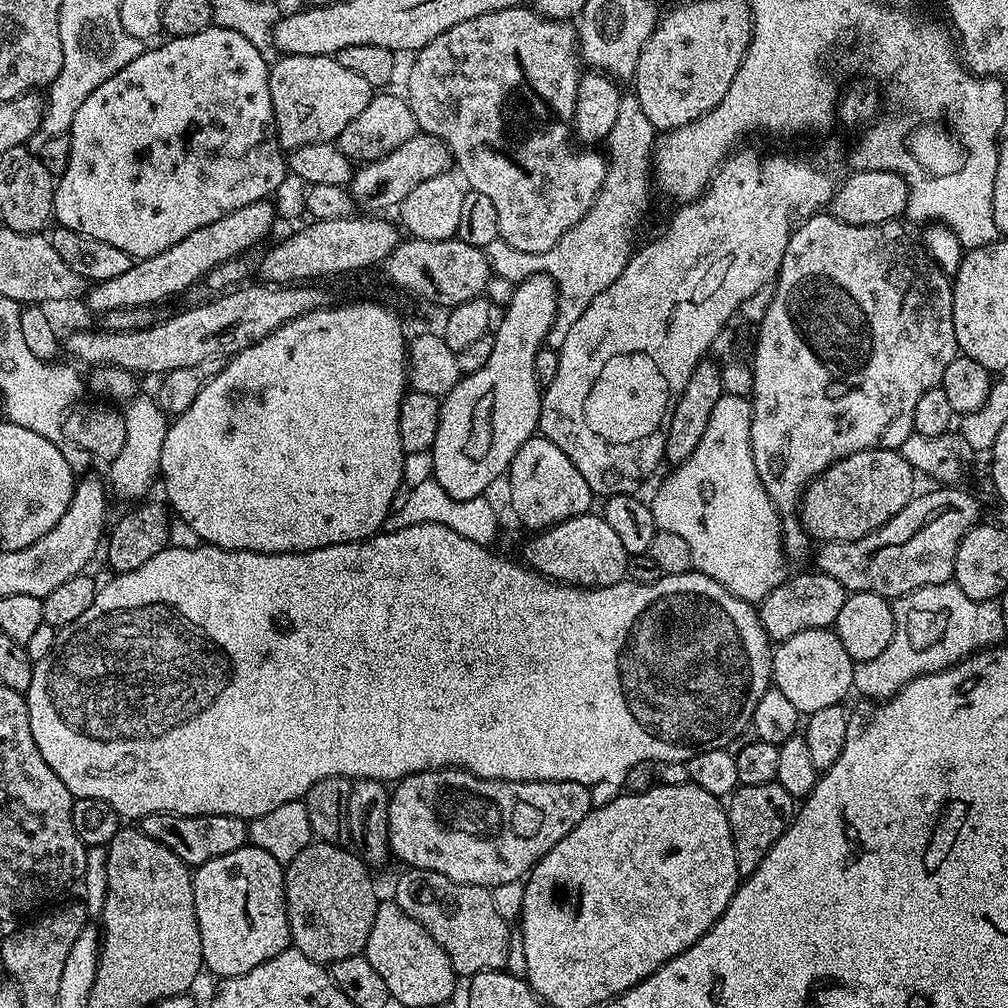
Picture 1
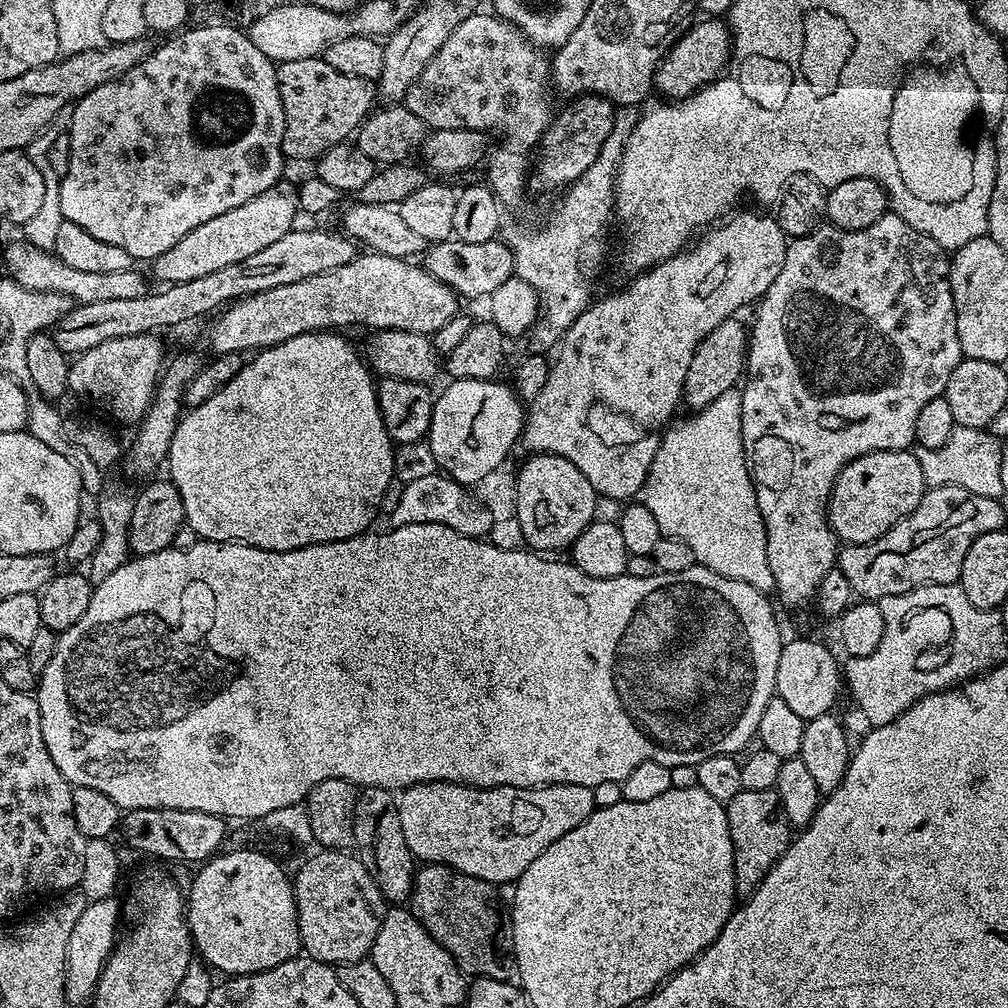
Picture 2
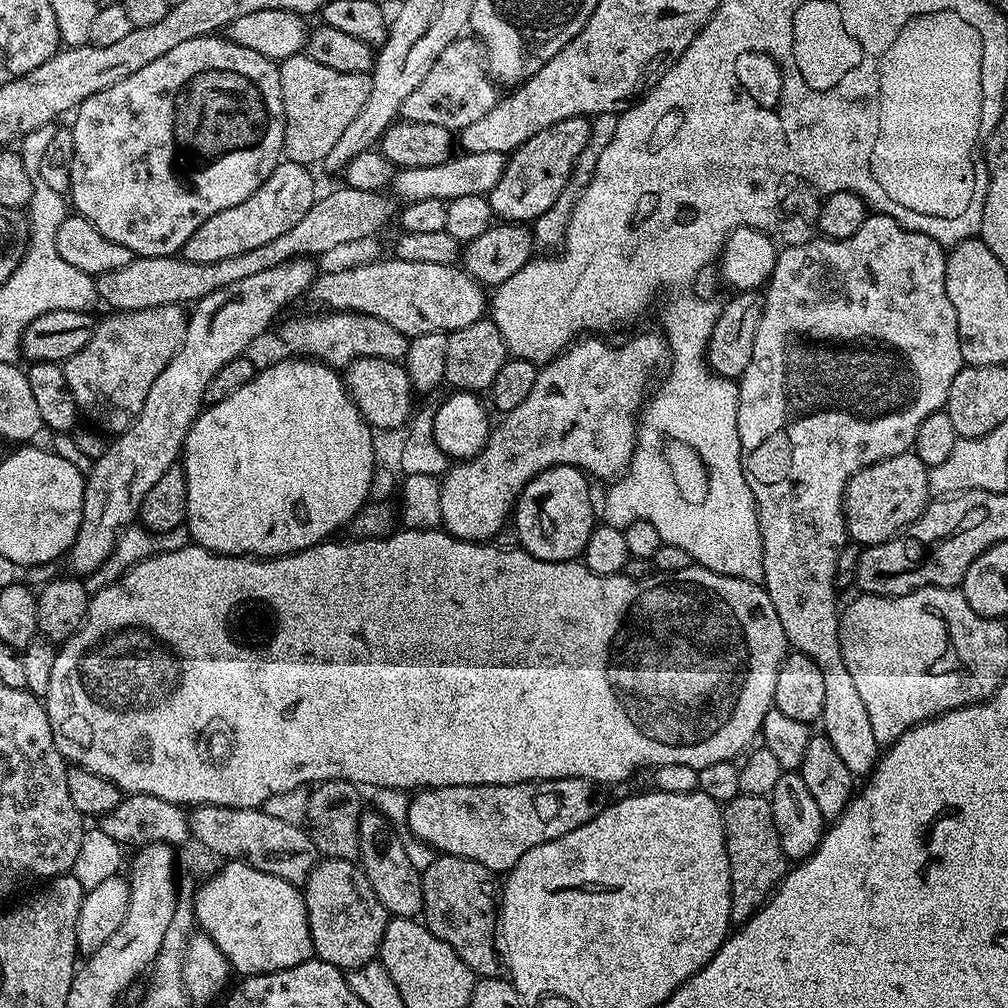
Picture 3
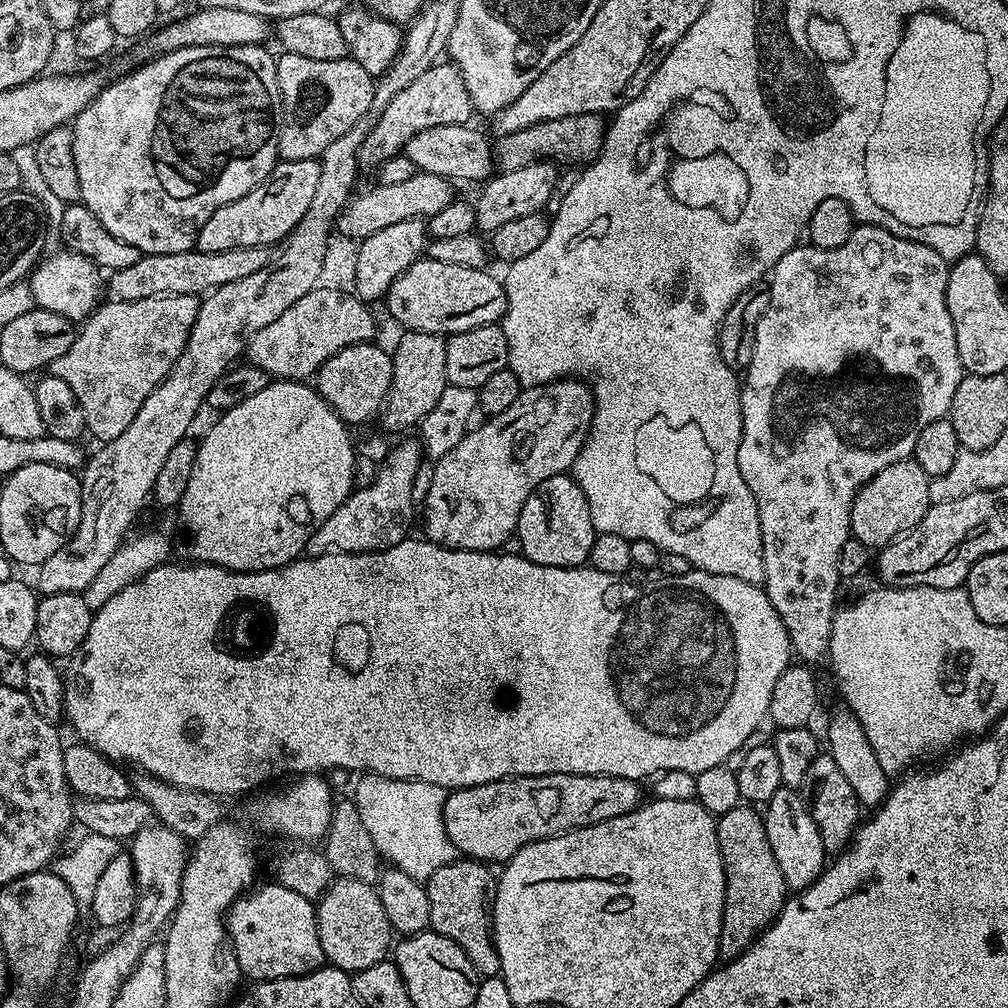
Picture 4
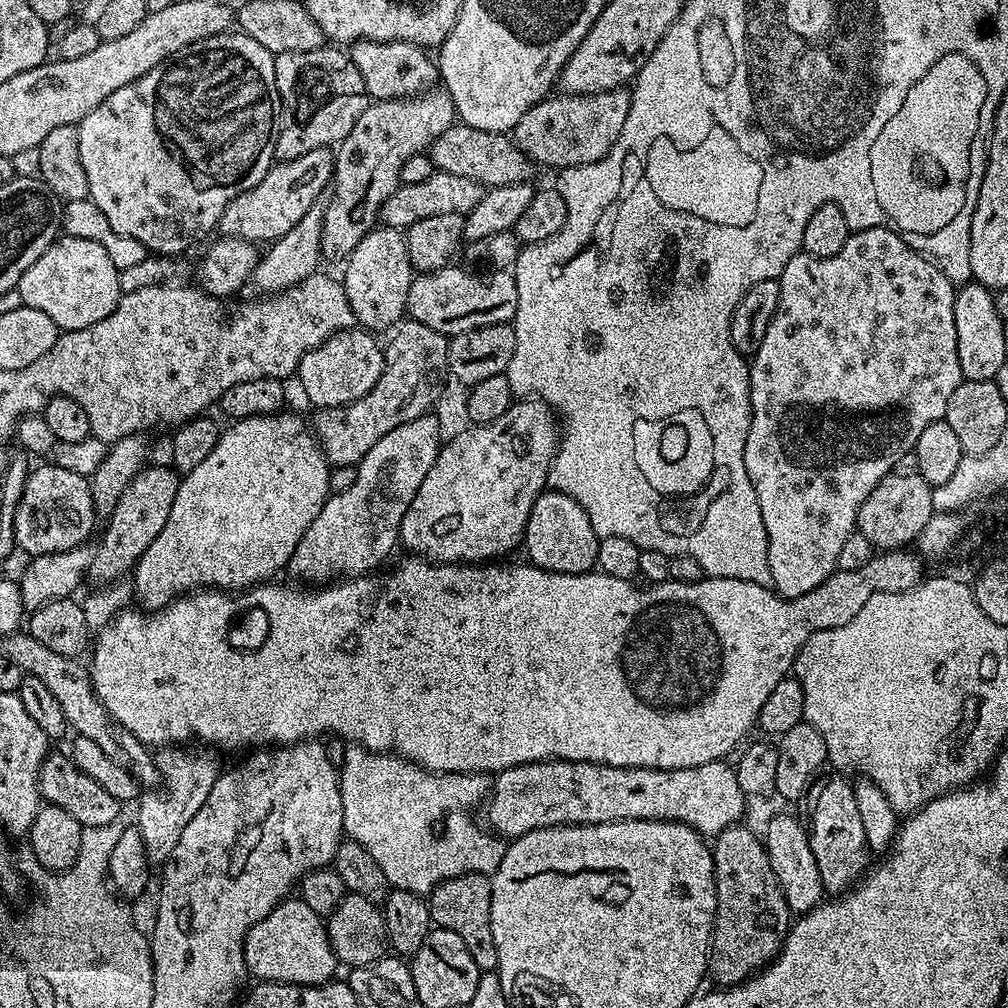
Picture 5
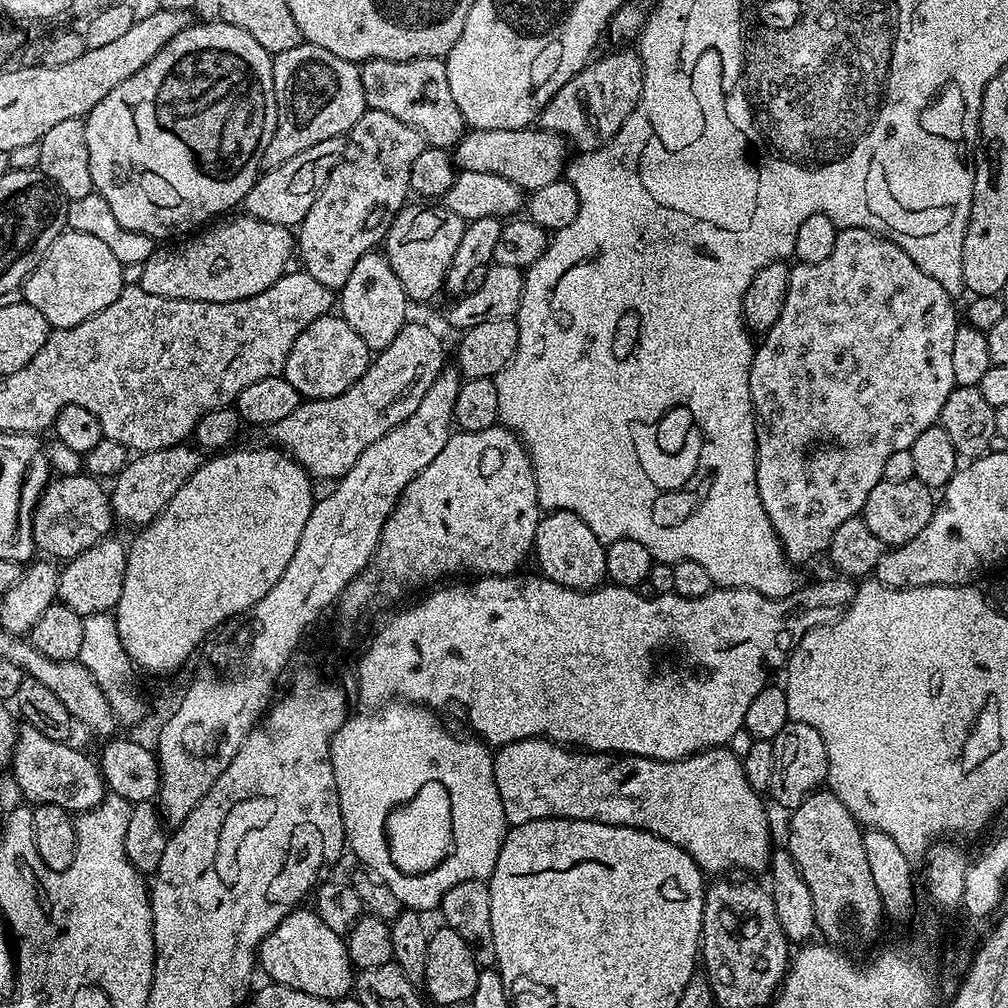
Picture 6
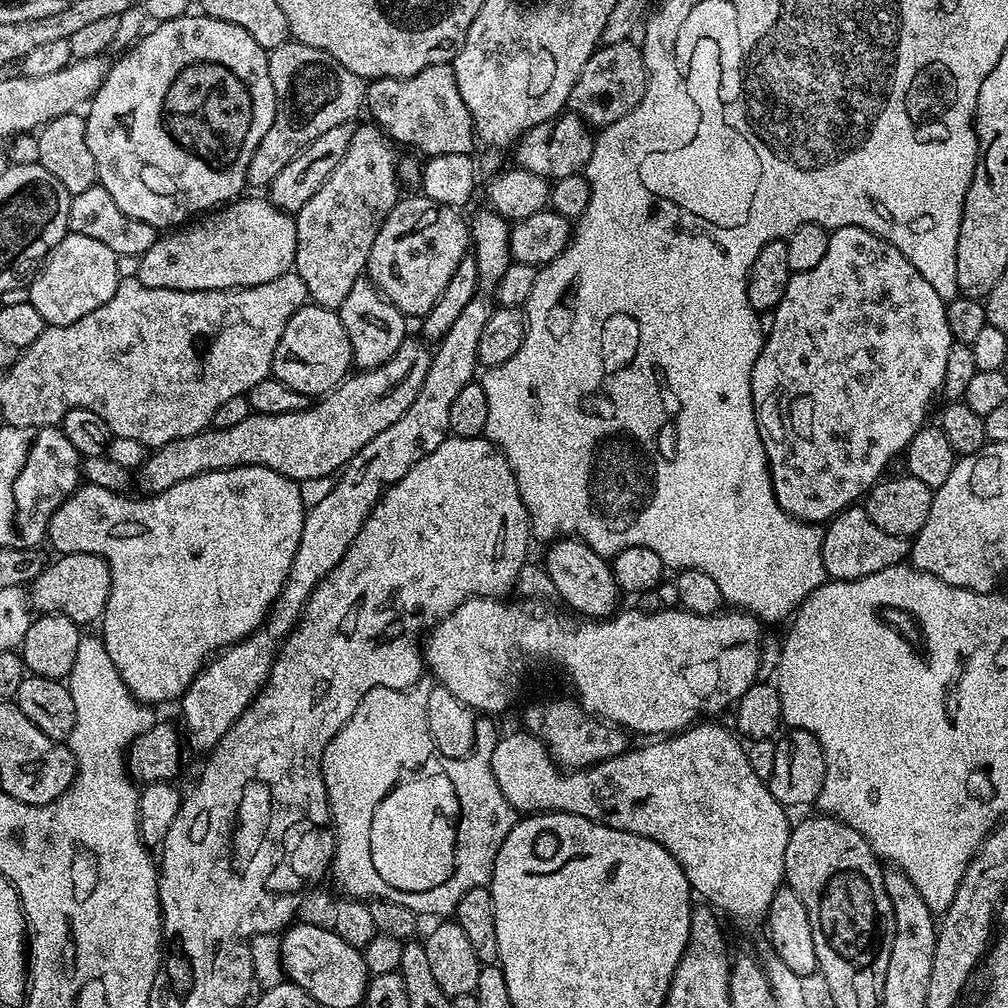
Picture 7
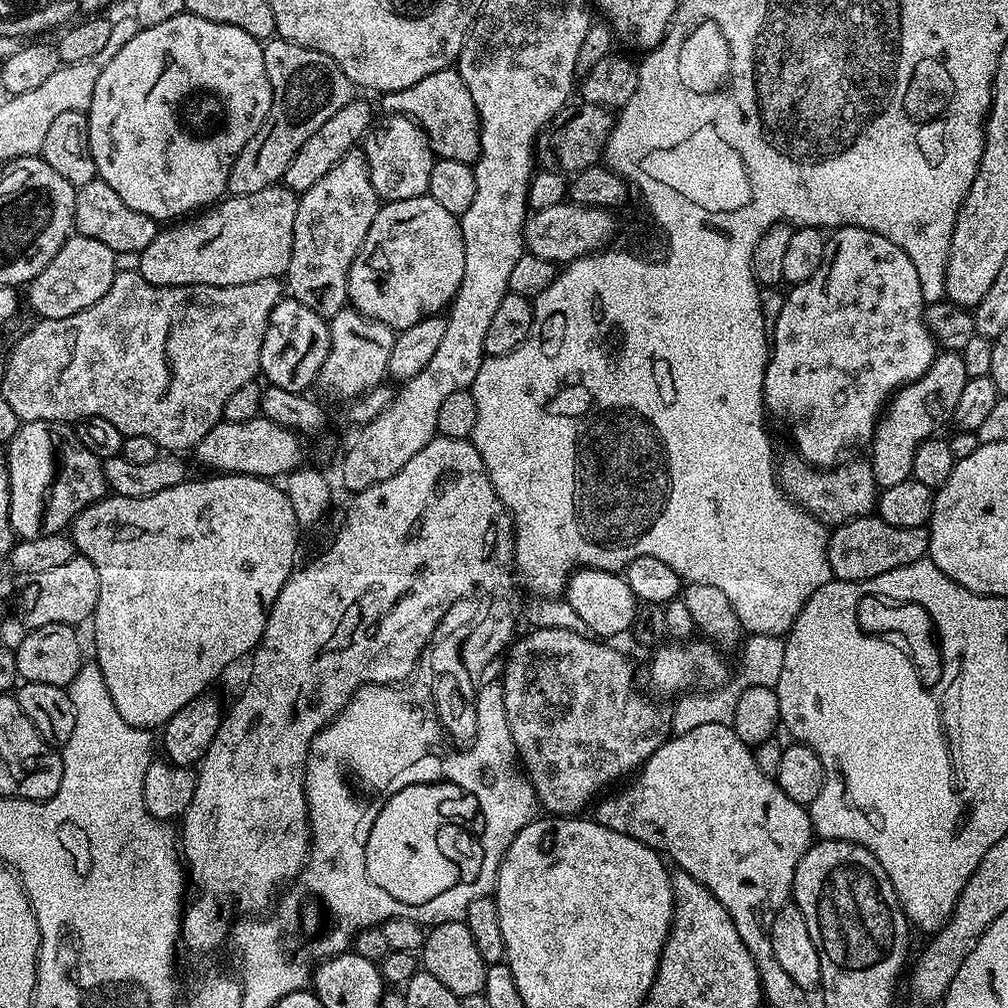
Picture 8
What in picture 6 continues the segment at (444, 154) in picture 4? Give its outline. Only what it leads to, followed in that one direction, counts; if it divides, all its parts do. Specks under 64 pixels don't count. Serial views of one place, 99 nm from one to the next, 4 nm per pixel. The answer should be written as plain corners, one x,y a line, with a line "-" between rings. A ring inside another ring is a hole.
529,126
518,130
482,130
473,128
465,131
464,137
456,143
454,160
463,171
478,170
486,174
498,174
498,178
506,178
506,182
514,182
514,186
523,188
525,193
538,190
538,186
546,186
550,182
561,179
565,175
566,165
570,159
570,144
556,132
548,132
541,126

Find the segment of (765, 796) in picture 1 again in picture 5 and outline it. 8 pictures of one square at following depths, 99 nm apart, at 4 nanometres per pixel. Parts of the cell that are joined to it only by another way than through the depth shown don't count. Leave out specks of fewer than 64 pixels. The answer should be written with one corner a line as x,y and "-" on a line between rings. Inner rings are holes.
740,822
731,824
716,835
711,845
716,879
716,913
708,953
707,975
711,979
713,976
717,980
715,983
721,988
733,988
756,973
763,972
780,955
780,949
784,947
784,940
788,937
788,929
794,920
793,913
789,912
786,906
782,886
778,886
778,878
774,878
774,870
770,866
763,839
742,825

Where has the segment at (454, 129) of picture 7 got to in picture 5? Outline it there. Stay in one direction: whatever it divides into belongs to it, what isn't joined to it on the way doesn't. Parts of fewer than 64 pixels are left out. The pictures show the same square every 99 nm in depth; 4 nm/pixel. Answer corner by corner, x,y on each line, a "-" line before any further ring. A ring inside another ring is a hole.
357,40
351,45
350,55
354,66
358,66
358,74
362,74
362,82
373,101
419,96
438,80
437,61
433,57
431,60
429,53
419,44
401,40
385,44
379,44
376,40

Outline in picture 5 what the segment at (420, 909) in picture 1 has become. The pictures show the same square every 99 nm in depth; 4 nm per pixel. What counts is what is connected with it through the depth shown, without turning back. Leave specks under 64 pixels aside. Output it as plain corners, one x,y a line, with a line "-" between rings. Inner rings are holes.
477,872
458,874
454,878
443,880
426,896
433,925
454,930
454,934
458,934
458,938
466,942
466,950
470,950
470,958
474,958
481,973
495,972
498,966
498,950
494,950
494,930
490,930
491,897
491,879

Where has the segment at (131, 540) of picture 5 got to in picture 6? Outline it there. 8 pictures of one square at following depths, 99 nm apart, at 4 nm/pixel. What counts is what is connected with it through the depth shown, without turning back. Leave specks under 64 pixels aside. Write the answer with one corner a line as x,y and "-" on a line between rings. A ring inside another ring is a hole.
187,443
133,455
128,465
111,481
110,499
113,513
140,512
139,523
150,523
168,505
170,498
174,498
174,494
178,494
178,490
182,490
182,486
196,473
202,463
201,457
196,455
197,449
-
105,538
90,546
60,568
60,585
56,591
59,603
70,606
80,616
112,612
122,598
122,582
126,582
128,550
125,541

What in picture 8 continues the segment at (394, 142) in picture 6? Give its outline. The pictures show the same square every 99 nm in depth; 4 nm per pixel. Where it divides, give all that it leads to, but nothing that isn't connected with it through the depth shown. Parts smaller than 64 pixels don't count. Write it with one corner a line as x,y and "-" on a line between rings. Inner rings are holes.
360,150
346,153
342,162
326,170
326,175
318,178
310,190
299,193
290,266
286,273
286,288
292,298
325,318
346,307
350,266
362,242
366,242
370,222
374,222
381,203
374,182
370,182
368,160

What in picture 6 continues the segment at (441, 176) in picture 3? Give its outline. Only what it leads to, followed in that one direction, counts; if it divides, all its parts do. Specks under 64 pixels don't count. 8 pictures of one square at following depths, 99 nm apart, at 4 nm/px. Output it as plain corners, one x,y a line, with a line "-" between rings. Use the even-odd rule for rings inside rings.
620,50
602,58
593,59
565,86
554,94
554,98
540,112
538,122
548,132
556,132
563,136
580,152
592,152
612,140
614,134
621,129
623,122
637,108
644,89
644,65
635,51

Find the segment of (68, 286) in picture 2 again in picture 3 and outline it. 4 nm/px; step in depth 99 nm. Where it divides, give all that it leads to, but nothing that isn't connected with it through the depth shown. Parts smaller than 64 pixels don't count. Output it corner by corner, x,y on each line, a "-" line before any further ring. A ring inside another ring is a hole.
339,186
333,190
329,196
321,195
317,200
310,206
310,210
306,210
306,215
301,218
294,226
294,230
286,230
286,234
281,234
279,238
273,238
271,242
266,242
266,246
258,246
254,250
246,250
246,254
234,254
234,258
222,258
222,262
190,262
181,258
179,255
174,256
136,256
130,262
126,262
126,266
122,266
119,270
110,270
106,274
96,277
96,289
100,295
101,301
106,305
109,304
109,309
117,312
133,312
134,310
146,310
147,308
153,308
154,306
166,306
167,304
178,304
181,306
192,306
195,305
196,301
206,298
206,294
214,294
214,290
222,290
226,286
230,286
230,282
242,282
242,278
250,278
250,274
258,274
262,270
267,268
273,268
278,266
282,262
291,260
293,258
312,258
315,257
315,252
332,252
335,248
344,248
347,244
352,244
355,240
364,240
367,236
372,236
375,232
380,232
388,224
388,219
393,219
394,208
392,212
392,204
387,200
387,195
378,192
367,192
366,190
354,190
347,186

